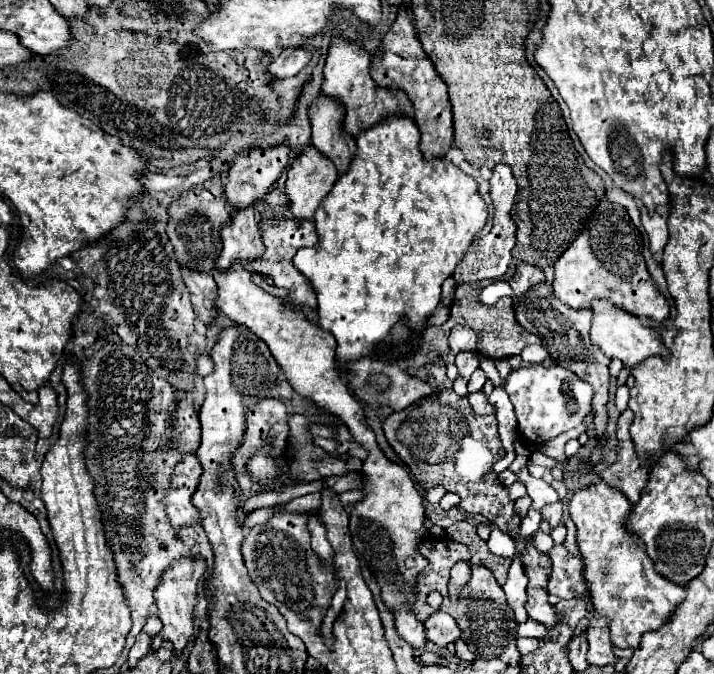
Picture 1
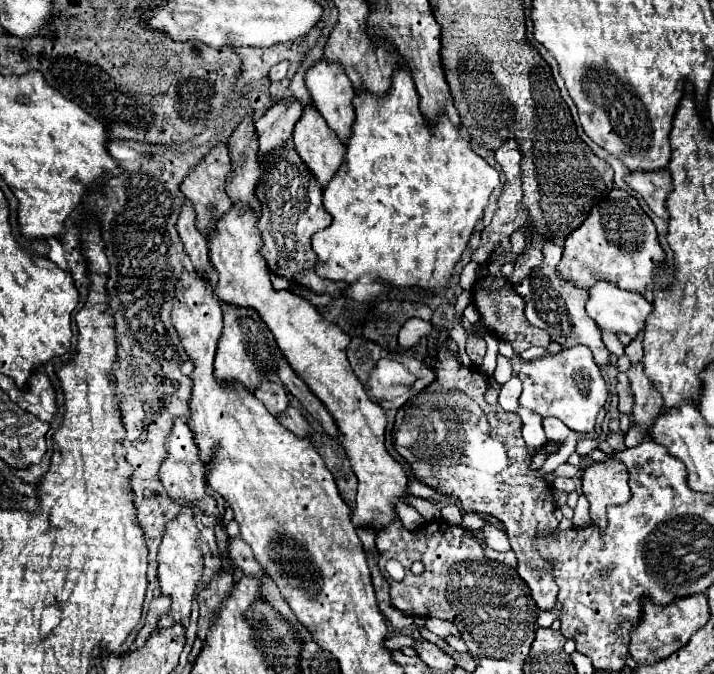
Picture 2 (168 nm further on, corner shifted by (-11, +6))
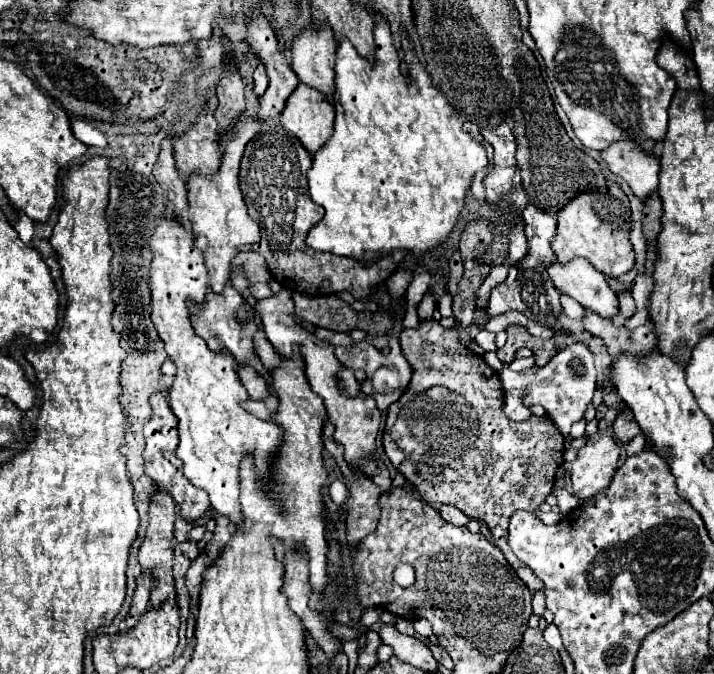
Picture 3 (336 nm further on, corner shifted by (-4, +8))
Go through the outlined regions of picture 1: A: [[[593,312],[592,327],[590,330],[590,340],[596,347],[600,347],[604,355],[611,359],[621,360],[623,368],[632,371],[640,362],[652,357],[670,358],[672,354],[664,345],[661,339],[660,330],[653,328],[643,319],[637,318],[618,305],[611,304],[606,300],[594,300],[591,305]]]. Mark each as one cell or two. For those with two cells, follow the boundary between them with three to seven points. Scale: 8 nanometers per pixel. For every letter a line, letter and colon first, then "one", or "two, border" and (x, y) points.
A: one

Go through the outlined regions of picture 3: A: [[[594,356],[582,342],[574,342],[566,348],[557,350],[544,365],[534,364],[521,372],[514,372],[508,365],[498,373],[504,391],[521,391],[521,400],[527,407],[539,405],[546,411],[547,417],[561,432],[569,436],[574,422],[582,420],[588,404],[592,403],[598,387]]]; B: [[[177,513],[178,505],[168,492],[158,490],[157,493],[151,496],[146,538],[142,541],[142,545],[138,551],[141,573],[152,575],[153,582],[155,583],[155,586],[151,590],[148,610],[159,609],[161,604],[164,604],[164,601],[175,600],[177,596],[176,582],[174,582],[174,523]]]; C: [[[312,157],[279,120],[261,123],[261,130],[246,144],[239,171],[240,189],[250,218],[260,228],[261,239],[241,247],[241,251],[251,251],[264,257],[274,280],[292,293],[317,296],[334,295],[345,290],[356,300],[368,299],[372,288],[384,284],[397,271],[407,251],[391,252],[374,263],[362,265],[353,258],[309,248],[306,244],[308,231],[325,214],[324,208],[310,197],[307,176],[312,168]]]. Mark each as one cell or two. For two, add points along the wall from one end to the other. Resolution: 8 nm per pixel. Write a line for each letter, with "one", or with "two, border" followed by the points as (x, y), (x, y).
A: one
B: one
C: one

